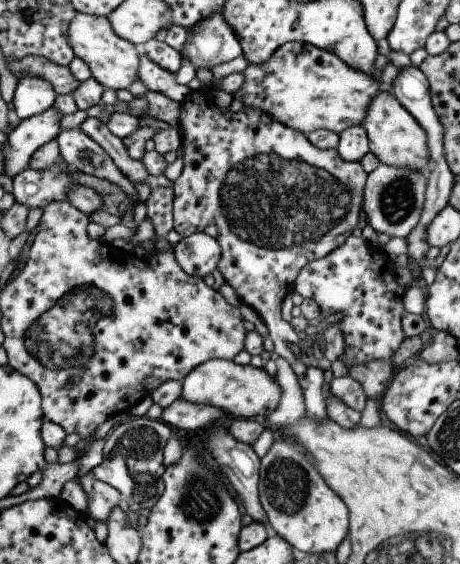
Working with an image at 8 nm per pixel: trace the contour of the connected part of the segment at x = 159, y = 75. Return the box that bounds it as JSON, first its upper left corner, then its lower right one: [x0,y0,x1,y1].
[138,52,191,103]

